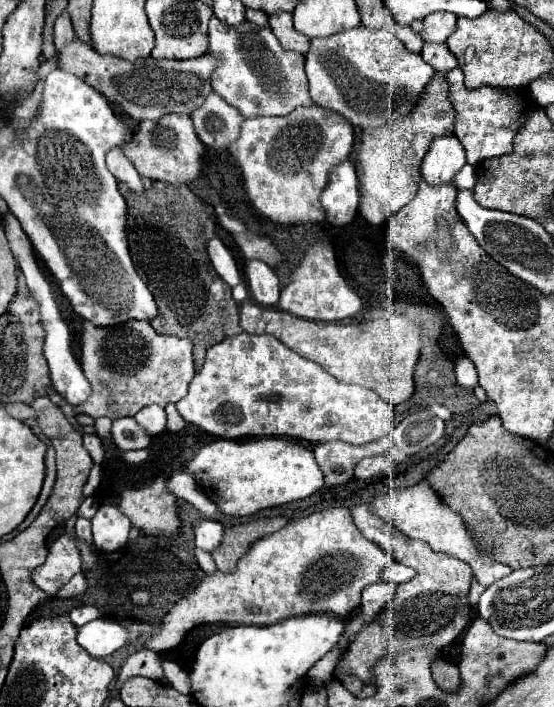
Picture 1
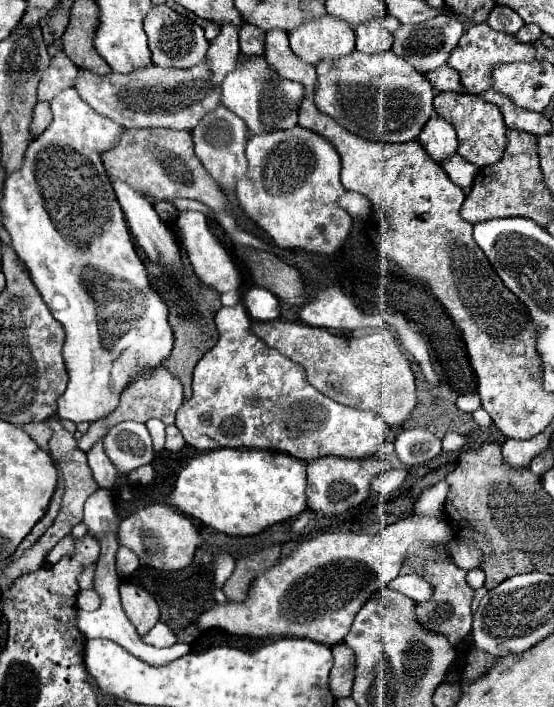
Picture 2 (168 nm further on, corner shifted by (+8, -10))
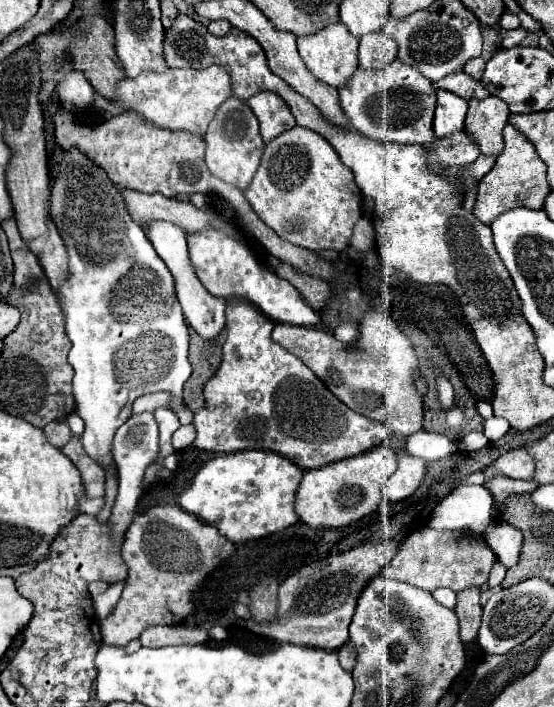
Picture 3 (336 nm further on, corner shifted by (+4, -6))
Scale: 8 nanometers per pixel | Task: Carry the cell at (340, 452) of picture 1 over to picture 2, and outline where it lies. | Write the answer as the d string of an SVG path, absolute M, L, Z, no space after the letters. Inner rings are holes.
M323 456L315 458L307 464L307 500L309 508L319 514L341 514L357 504L361 504L371 490L373 476L387 470L387 462L383 458L363 458L363 460L349 460L339 456Z

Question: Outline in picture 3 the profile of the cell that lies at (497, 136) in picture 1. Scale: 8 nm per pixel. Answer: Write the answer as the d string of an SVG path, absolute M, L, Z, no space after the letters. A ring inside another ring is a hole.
M497 96L485 100L469 100L469 112L465 120L467 132L479 144L483 154L501 154L503 128L509 118L509 108Z

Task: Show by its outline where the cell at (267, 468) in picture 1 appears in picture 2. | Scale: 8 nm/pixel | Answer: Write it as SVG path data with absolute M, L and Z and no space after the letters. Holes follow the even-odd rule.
M217 448L195 456L177 476L169 502L183 514L231 534L251 536L307 508L305 462L273 450Z

